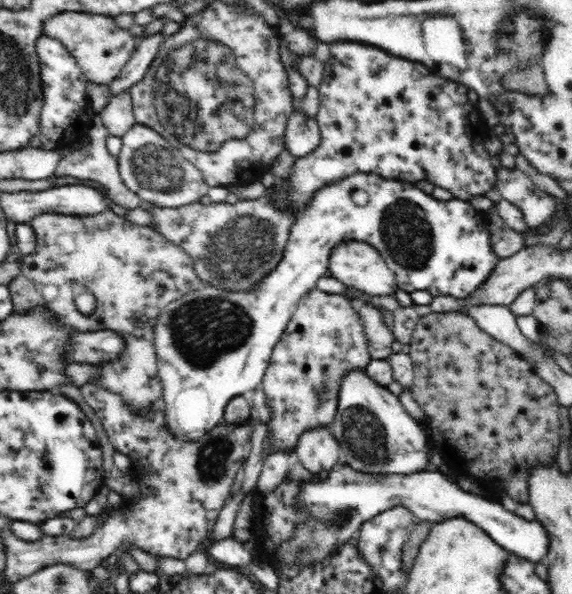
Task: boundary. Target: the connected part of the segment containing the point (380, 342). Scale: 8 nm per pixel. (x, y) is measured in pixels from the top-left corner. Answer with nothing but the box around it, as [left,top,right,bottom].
[347,295,395,359]

